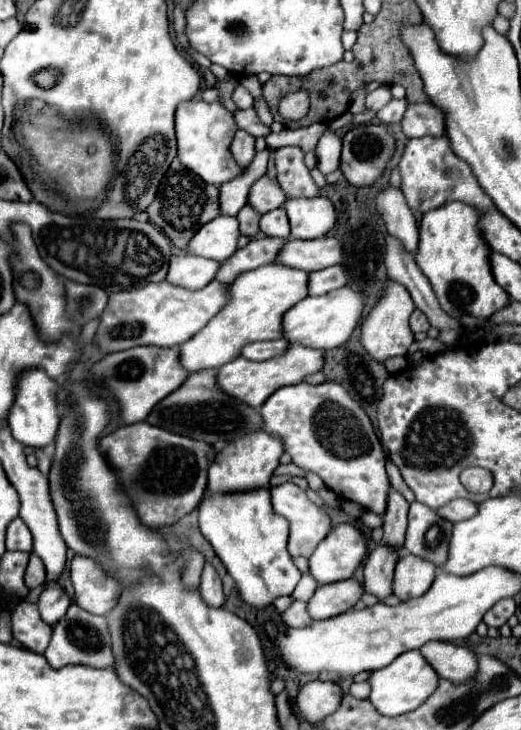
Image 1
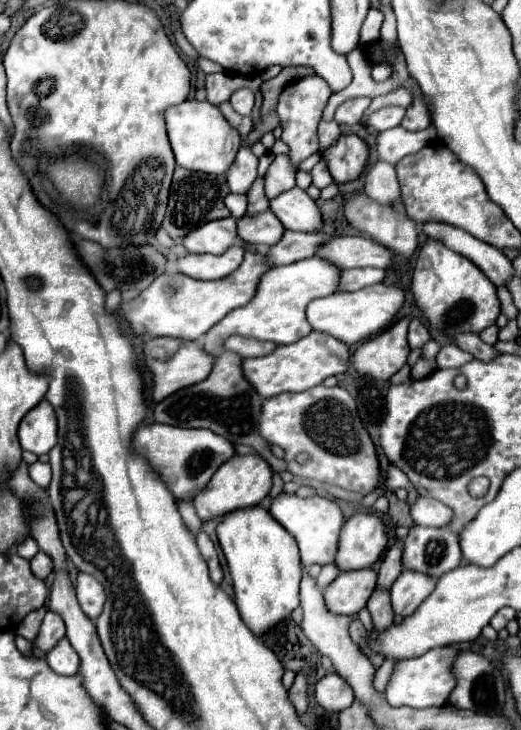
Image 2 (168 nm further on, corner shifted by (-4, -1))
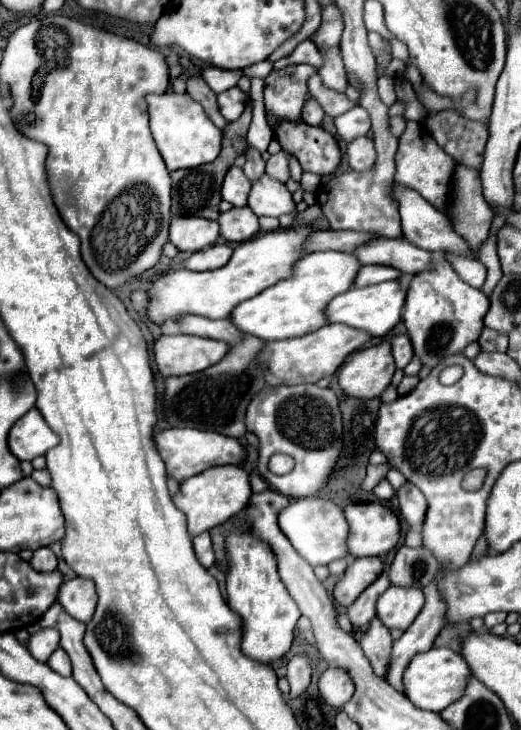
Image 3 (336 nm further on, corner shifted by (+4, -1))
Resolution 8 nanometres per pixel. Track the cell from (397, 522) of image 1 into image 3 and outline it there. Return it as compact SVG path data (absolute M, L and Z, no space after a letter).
M383 571L359 597L357 601L347 609L347 615L353 623L353 627L361 627L361 625L367 625L371 621L371 617L375 615L375 603L377 603L377 597L389 587L389 577L387 577L387 571Z

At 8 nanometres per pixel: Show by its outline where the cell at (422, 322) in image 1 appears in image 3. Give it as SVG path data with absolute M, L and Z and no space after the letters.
M407 333L393 337L393 357L395 357L395 363L399 369L403 369L411 361L413 345L411 345L411 339Z

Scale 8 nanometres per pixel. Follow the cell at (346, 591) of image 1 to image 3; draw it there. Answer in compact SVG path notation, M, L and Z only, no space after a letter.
M379 557L377 559L355 559L355 561L351 561L347 571L343 573L343 577L337 581L337 585L333 589L335 603L349 607L361 595L361 591L373 579L377 579L377 575L381 571L383 571L383 561Z

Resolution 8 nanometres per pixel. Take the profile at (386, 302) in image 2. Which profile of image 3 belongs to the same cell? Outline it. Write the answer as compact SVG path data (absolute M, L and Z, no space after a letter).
M385 281L369 287L353 287L337 295L325 307L325 317L329 323L343 323L353 329L365 331L373 337L385 337L401 321L403 303L405 303L405 285L399 281Z

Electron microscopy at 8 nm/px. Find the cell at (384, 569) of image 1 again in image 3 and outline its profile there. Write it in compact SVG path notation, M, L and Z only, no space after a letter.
M373 617L373 619L369 621L369 629L361 635L359 643L361 643L361 649L363 649L365 657L371 661L373 671L375 671L379 677L385 677L393 639L391 639L389 629L381 623L379 617Z

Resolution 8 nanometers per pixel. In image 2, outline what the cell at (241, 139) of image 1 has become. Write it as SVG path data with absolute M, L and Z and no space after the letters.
M241 147L237 159L227 171L227 183L231 187L231 193L247 193L255 177L257 177L257 157L251 153L249 147Z

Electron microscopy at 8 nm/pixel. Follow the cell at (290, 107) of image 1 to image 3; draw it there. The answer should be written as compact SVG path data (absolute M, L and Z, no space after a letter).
M289 65L281 71L271 71L267 75L265 79L265 115L267 119L273 119L273 125L281 121L291 121L291 123L303 121L303 107L311 95L307 81L315 73L317 73L317 67L313 65Z

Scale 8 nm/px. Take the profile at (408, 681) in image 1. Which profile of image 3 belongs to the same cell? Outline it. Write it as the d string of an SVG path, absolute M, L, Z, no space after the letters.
M433 647L425 653L417 653L411 659L407 671L403 673L403 689L415 707L439 713L449 703L461 697L461 691L465 689L465 679L469 679L469 675L471 675L469 665L459 653L445 649L445 647Z

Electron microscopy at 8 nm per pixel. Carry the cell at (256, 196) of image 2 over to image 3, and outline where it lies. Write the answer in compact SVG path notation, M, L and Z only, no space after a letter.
M249 147L245 155L247 155L247 163L243 165L243 171L245 171L247 179L251 183L255 183L265 173L265 161L261 159L261 153L257 149L253 149L253 147Z

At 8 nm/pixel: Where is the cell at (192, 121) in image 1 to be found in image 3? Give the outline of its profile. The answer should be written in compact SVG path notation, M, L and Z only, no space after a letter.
M167 91L163 95L147 95L147 103L149 103L149 127L169 171L193 169L217 159L217 155L221 153L223 131L217 129L213 121L209 121L209 117L205 115L205 111L197 101L189 99L187 93L179 95Z

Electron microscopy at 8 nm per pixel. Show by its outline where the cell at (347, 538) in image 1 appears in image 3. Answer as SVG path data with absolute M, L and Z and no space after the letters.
M351 503L345 507L349 523L349 555L379 557L389 553L399 541L399 521L381 503Z

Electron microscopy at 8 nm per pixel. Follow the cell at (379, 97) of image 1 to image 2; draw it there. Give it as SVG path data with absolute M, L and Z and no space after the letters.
M359 97L359 99L347 99L345 103L341 103L335 111L335 121L337 123L347 123L347 125L355 125L361 123L363 113L367 111L367 107L371 105L369 97Z

